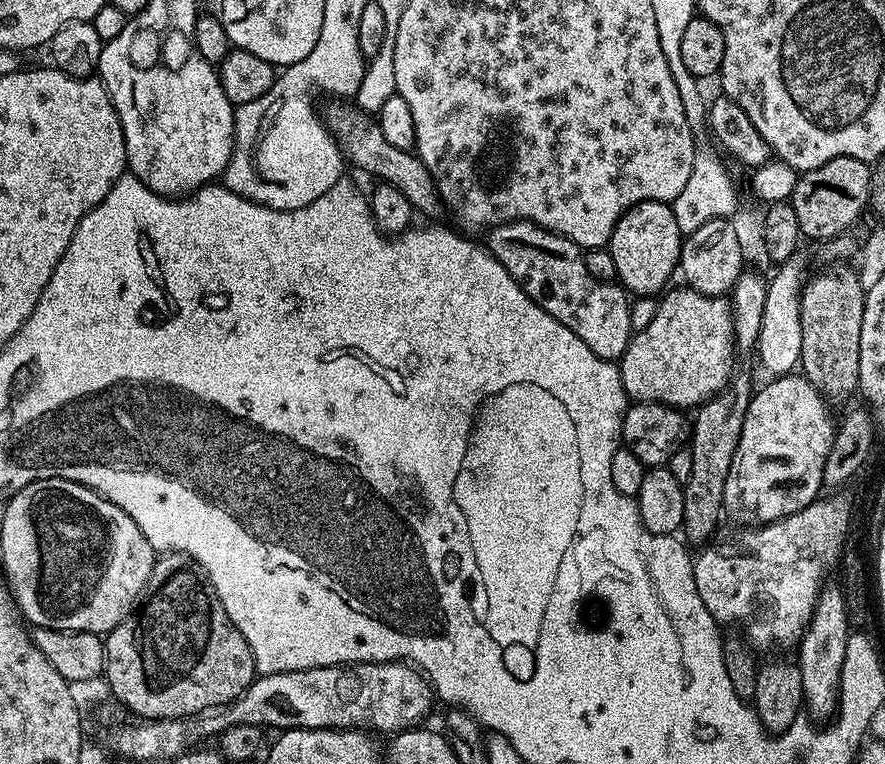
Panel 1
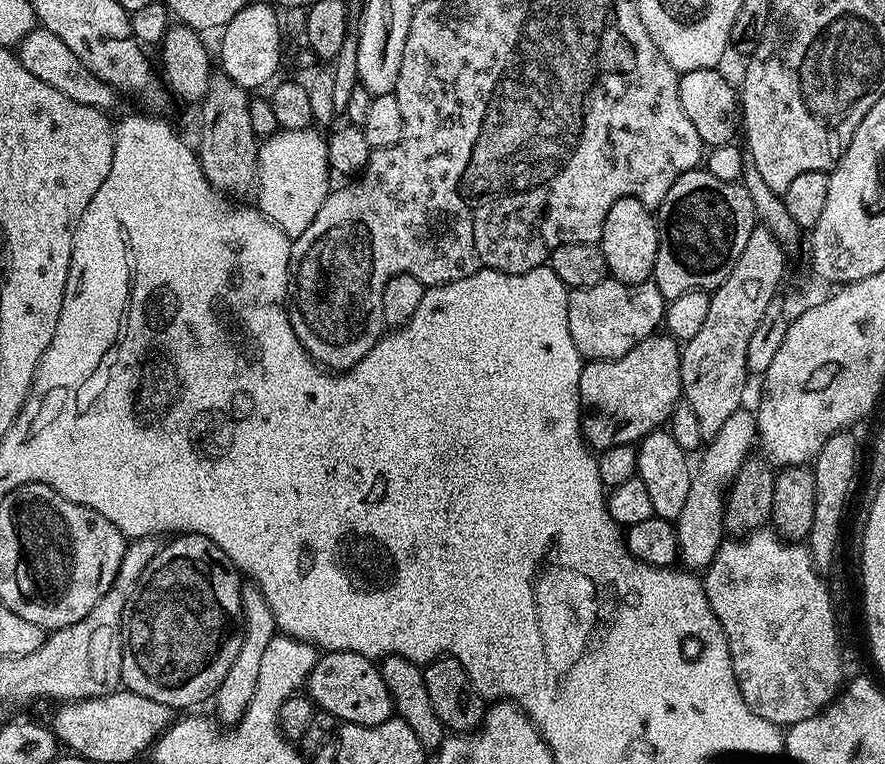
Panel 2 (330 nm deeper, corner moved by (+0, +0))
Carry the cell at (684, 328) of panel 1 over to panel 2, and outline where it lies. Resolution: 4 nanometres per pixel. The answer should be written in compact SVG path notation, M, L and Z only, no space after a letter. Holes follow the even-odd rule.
M667 334L647 336L634 350L622 354L620 360L590 360L580 370L580 429L588 447L597 453L610 446L635 445L651 432L667 425L676 405L681 403L680 391L681 345Z

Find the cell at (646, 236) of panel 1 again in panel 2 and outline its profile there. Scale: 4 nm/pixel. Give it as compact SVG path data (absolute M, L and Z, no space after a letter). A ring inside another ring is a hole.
M629 196L610 206L600 231L598 246L606 258L611 279L621 280L627 284L640 284L644 280L652 280L654 262L658 254L656 221L653 209Z

